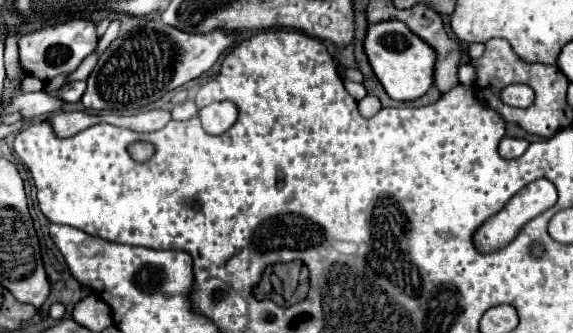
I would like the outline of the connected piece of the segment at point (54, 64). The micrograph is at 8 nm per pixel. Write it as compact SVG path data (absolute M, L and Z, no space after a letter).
M68 16L54 25L50 21L42 21L37 30L27 32L19 38L19 56L25 72L49 82L57 74L73 72L81 60L91 54L97 46L97 24L87 16Z

